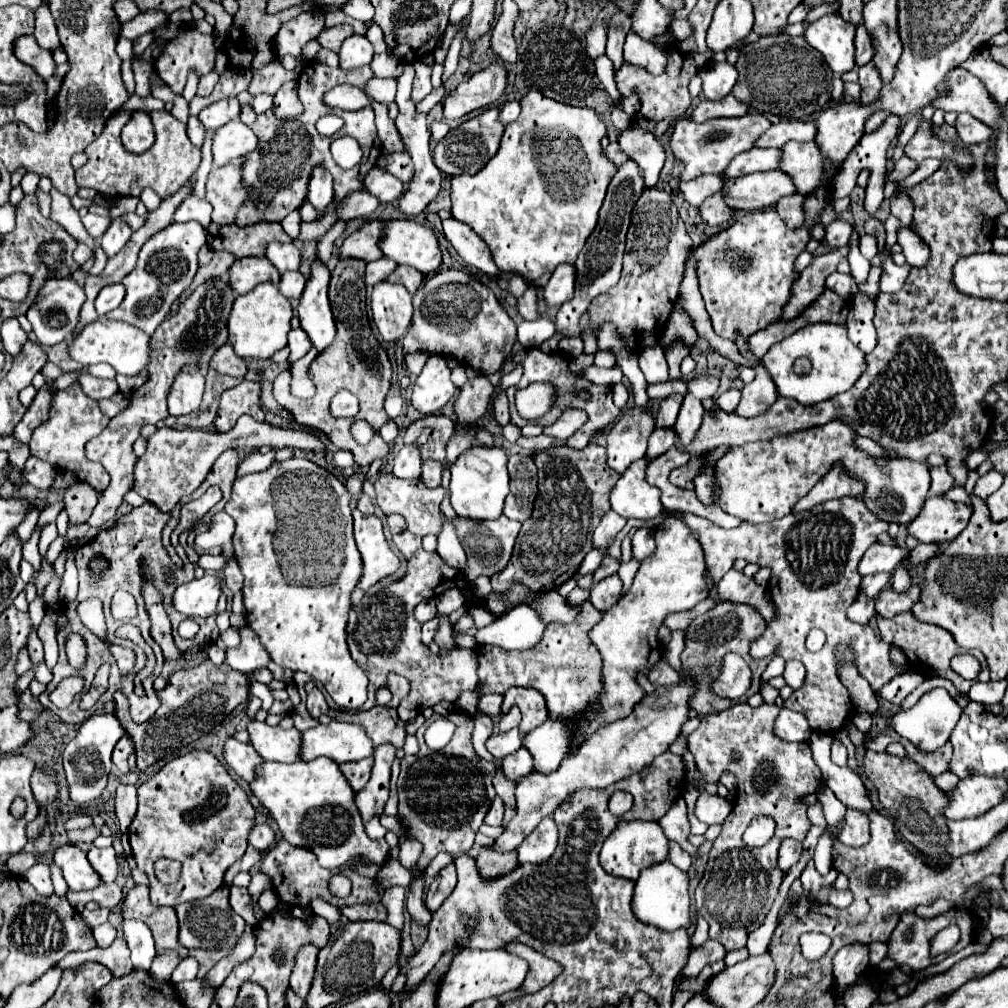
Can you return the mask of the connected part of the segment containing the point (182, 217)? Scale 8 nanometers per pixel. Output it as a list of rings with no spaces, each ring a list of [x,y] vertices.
[[[189,196],[175,212],[175,222],[187,222],[187,220],[197,220],[207,228],[211,224],[211,204],[207,200],[197,200]]]

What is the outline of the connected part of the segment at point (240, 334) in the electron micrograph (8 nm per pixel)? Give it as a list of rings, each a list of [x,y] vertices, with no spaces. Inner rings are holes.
[[[259,284],[259,288],[239,296],[231,308],[227,322],[229,344],[241,358],[271,358],[275,352],[287,346],[287,332],[291,330],[293,308],[291,302],[281,294],[277,284]]]

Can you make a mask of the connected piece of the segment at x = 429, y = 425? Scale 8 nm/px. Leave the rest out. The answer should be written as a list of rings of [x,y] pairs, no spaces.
[[[425,416],[415,420],[405,430],[405,444],[411,444],[421,434],[427,436],[427,444],[421,448],[421,458],[445,462],[445,446],[455,434],[455,422],[447,416]]]

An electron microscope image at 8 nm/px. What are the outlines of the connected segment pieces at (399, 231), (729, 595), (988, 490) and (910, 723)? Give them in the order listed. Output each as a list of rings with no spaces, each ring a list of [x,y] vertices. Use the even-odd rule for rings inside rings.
[[[389,220],[381,248],[387,258],[397,264],[413,266],[421,274],[435,274],[443,264],[439,240],[433,228],[415,220]]]
[[[729,570],[717,584],[717,594],[721,600],[731,600],[731,602],[747,602],[753,604],[767,622],[771,622],[777,614],[777,606],[771,602],[769,592],[755,584],[753,578],[747,578],[743,572]]]
[[[989,470],[987,474],[983,474],[983,476],[977,480],[977,484],[975,484],[975,494],[985,500],[989,494],[993,494],[993,492],[1001,486],[1001,482],[1003,482],[1003,474],[997,472],[997,470]]]
[[[935,688],[927,694],[921,696],[921,700],[909,708],[909,710],[901,710],[893,716],[891,726],[895,728],[895,732],[907,740],[911,740],[917,748],[921,748],[923,752],[933,752],[937,748],[941,748],[947,740],[951,730],[955,728],[955,724],[959,722],[961,716],[961,706],[951,698],[951,694],[945,688]]]

